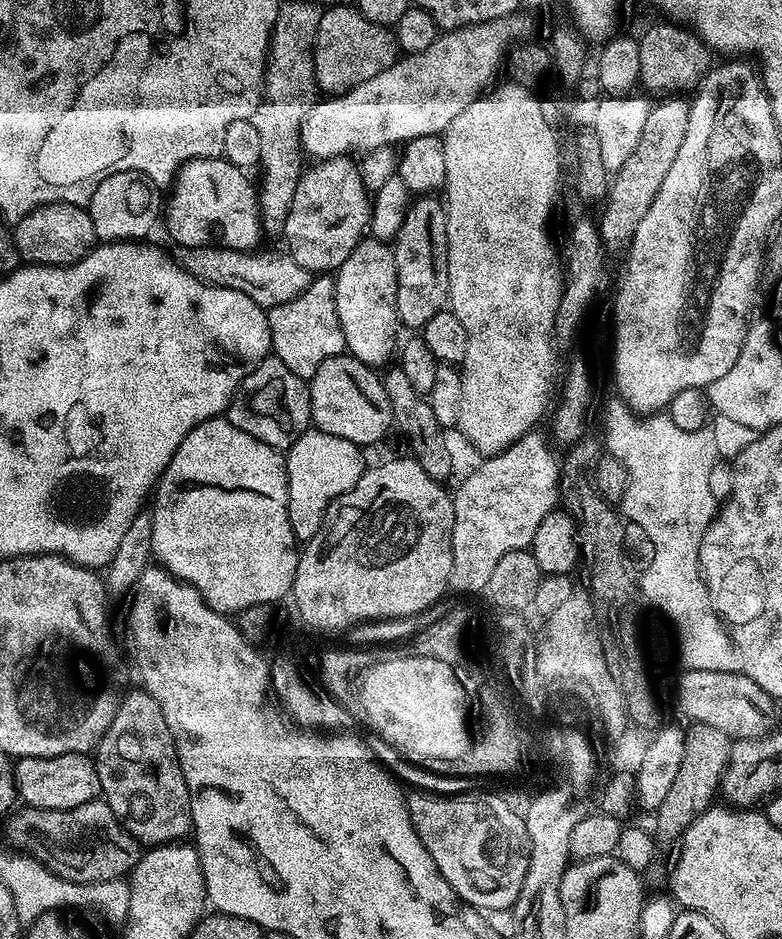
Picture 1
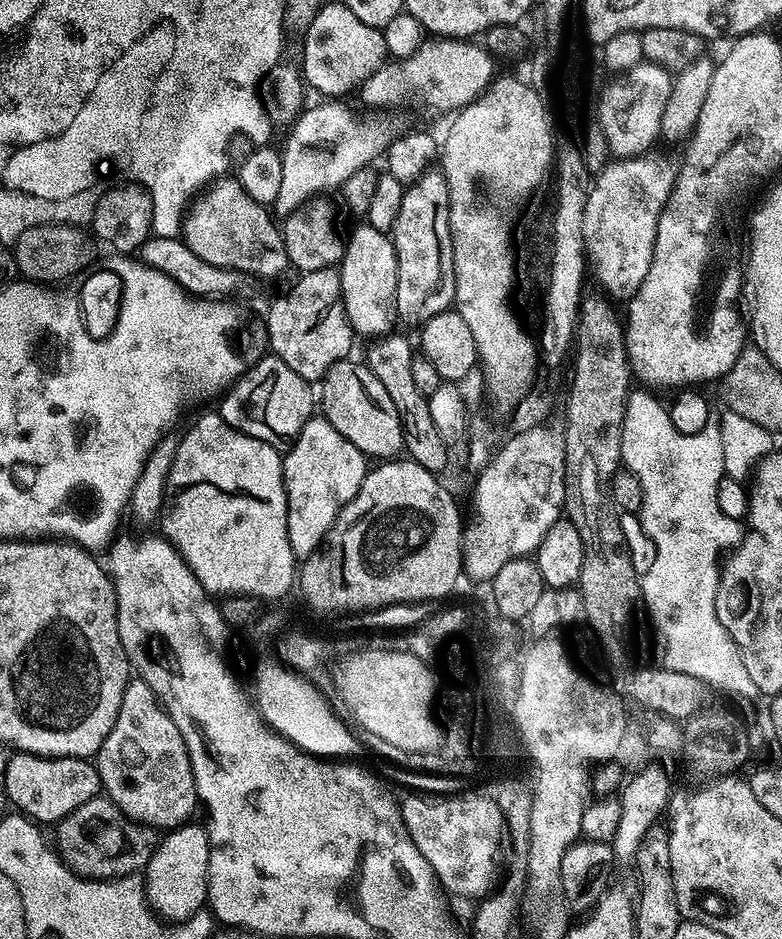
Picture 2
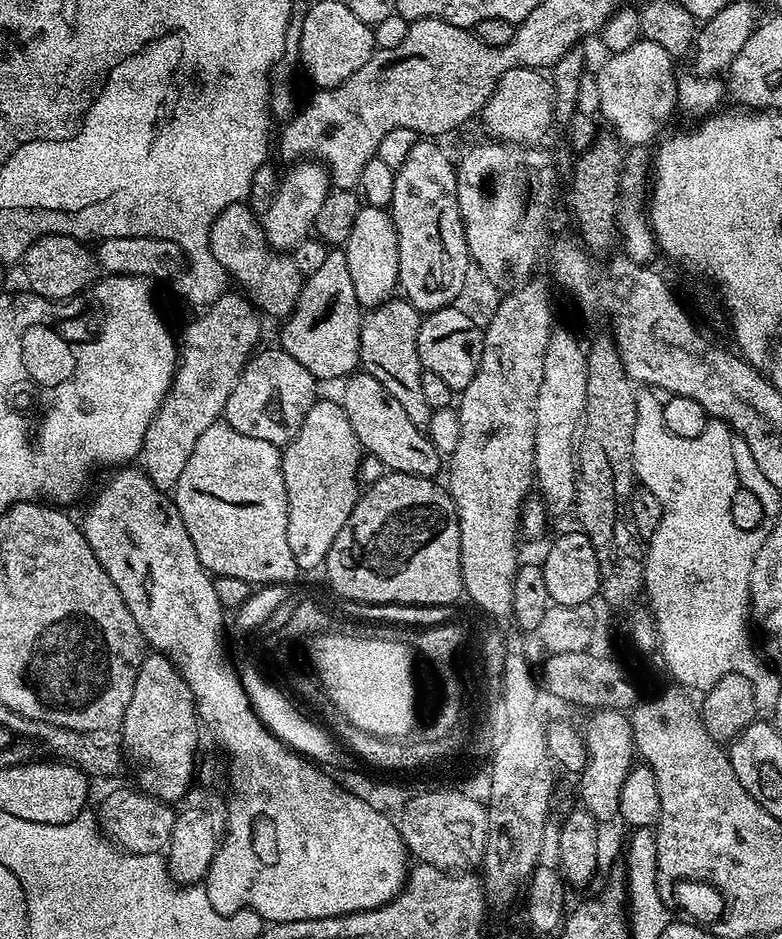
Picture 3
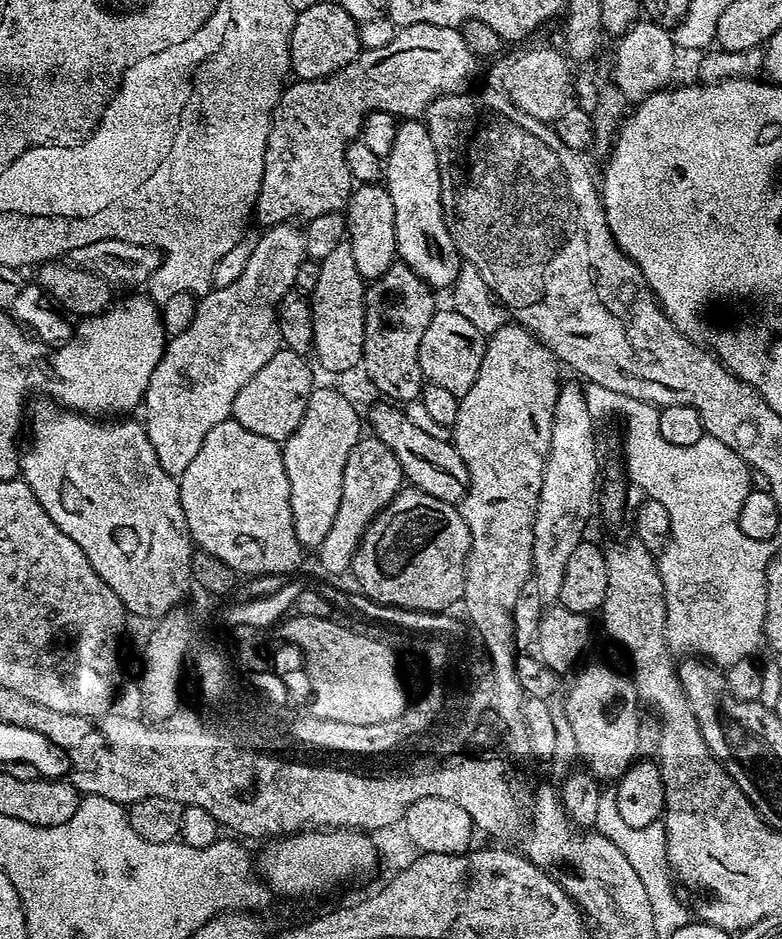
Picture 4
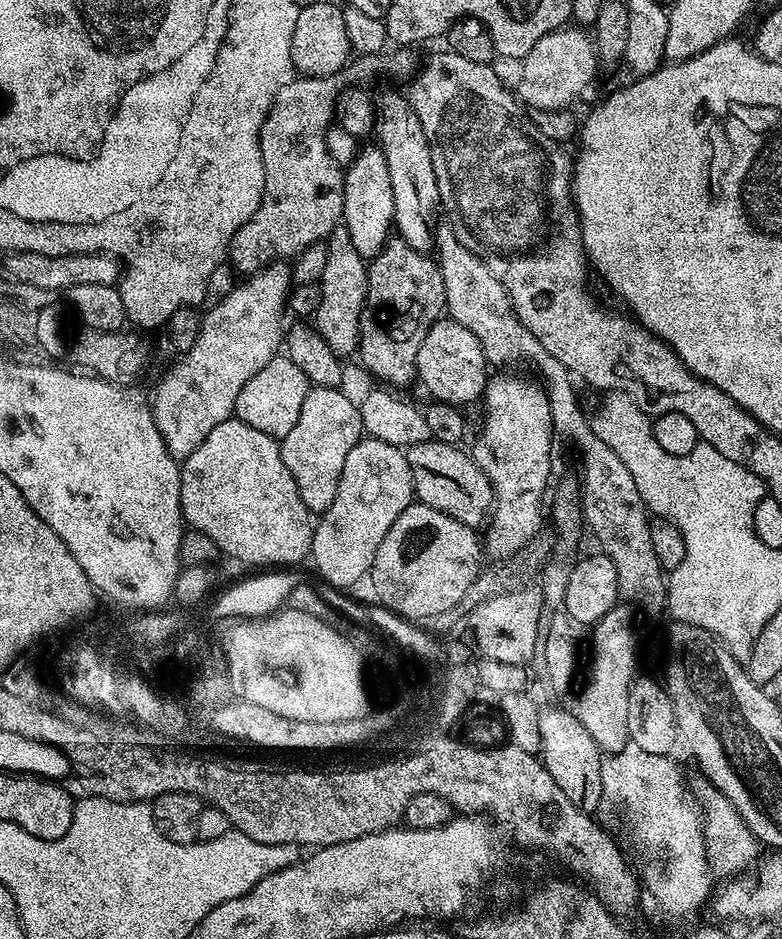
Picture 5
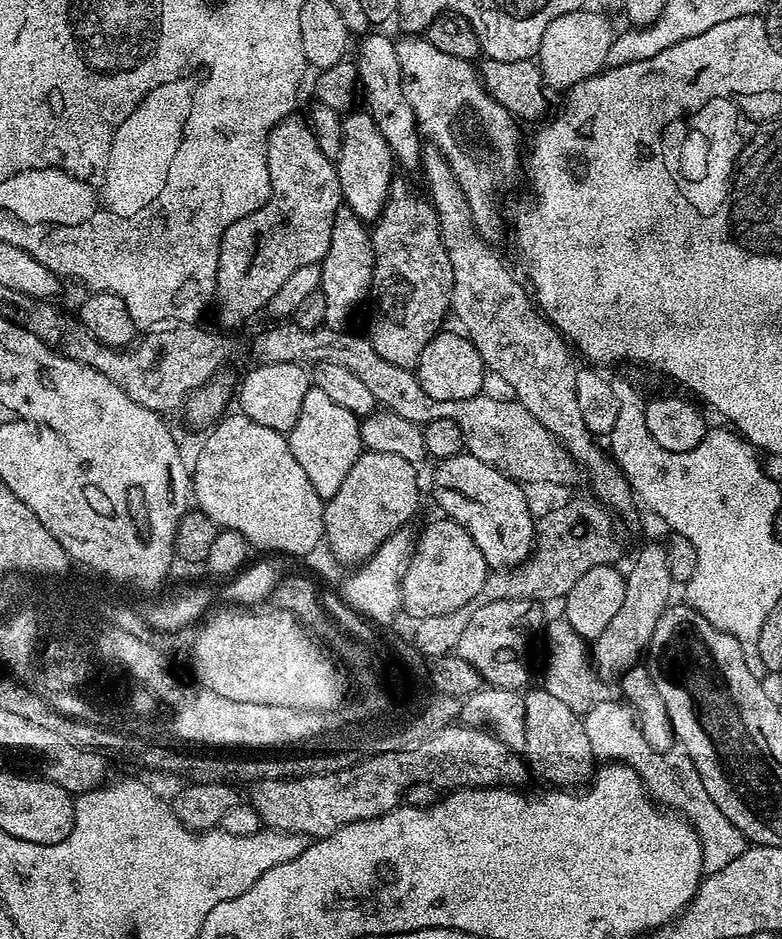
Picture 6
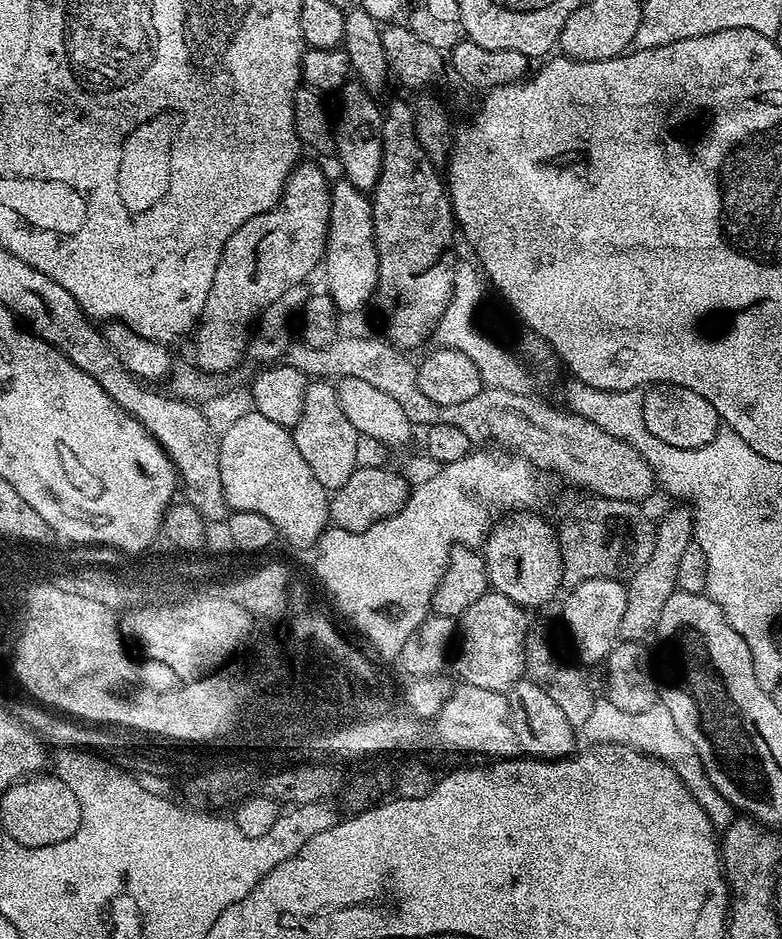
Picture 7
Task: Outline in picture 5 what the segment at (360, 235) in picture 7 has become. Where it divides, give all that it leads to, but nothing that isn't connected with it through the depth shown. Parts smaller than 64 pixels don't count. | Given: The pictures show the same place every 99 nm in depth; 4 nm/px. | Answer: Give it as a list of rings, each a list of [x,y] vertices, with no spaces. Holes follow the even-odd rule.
[[[337,226],[332,233],[326,237],[328,253],[326,254],[326,270],[318,281],[322,302],[318,306],[314,317],[314,327],[320,336],[341,358],[355,353],[360,347],[360,316],[364,313],[364,300],[368,297],[368,264],[365,257],[354,250],[354,242],[350,242],[350,234],[342,226]]]

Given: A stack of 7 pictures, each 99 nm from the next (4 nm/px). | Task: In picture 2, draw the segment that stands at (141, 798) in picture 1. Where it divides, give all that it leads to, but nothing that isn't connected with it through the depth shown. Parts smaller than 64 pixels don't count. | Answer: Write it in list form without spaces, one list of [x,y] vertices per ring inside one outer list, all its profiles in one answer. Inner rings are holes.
[[[129,679],[122,694],[122,706],[118,718],[102,746],[97,750],[94,763],[100,775],[100,787],[103,795],[114,801],[130,819],[148,824],[157,830],[179,828],[189,819],[188,816],[198,808],[194,770],[190,762],[188,746],[171,714],[160,703],[151,685],[147,681]]]

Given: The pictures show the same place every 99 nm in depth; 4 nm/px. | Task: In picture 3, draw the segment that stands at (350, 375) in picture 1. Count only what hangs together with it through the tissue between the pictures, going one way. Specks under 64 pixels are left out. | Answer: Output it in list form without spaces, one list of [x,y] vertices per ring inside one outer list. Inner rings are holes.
[[[360,370],[347,377],[343,384],[344,413],[350,426],[354,426],[354,434],[367,455],[376,456],[385,469],[393,472],[405,472],[429,478],[437,475],[435,472],[442,463],[440,452],[432,445],[432,439],[427,431],[410,422],[410,417],[406,414],[406,410],[402,410],[398,398],[389,398],[388,392],[382,386],[382,382],[378,382],[378,378]]]

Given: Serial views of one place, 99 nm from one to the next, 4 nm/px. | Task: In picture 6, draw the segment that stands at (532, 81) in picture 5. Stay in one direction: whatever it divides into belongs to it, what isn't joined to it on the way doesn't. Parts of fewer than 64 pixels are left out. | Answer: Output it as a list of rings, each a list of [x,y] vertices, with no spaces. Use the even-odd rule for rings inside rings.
[[[599,10],[588,11],[562,14],[562,18],[554,18],[554,22],[546,26],[546,34],[542,34],[540,43],[538,63],[543,83],[549,89],[570,90],[578,82],[595,76],[605,67],[606,53],[610,51],[614,39],[612,24],[608,21],[611,19]]]

